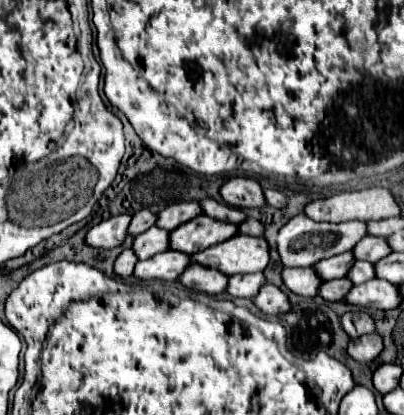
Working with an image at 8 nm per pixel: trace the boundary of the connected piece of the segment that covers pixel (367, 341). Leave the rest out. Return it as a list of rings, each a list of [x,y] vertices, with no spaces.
[[[377,332],[365,334],[361,338],[351,340],[347,352],[351,358],[355,358],[359,362],[371,362],[383,352],[383,338]]]

